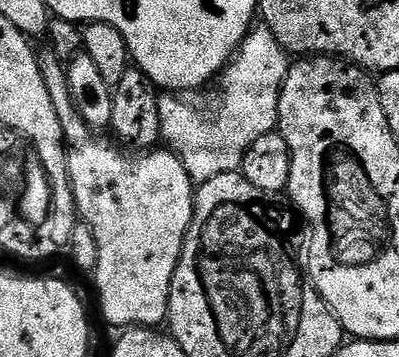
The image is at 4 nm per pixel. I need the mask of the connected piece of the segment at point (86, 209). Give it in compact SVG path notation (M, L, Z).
M39 48L36 56L66 140L66 166L78 216L96 235L98 266L92 270L92 277L98 284L102 317L108 324L121 327L161 326L158 324L168 317L172 275L194 214L195 182L169 148L131 155L109 136L101 137L101 132L87 125L71 103L66 66L54 50Z

